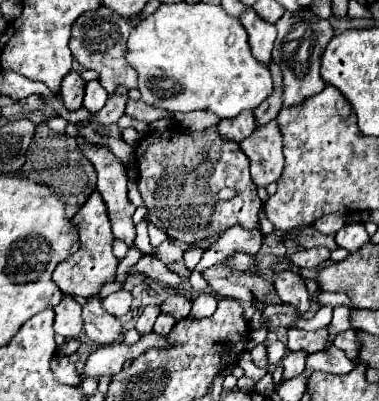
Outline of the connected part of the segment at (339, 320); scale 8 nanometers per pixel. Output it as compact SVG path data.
M337 306L333 308L332 320L329 324L329 344L330 347L333 345L335 337L342 331L347 329L357 330L350 323L349 309L346 306Z

